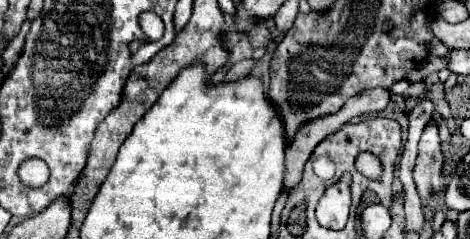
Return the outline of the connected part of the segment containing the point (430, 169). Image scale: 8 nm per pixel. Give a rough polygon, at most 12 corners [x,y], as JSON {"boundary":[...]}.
{"boundary":[[430,121],[418,143],[414,183],[420,197],[438,193],[442,151],[438,127]]}

